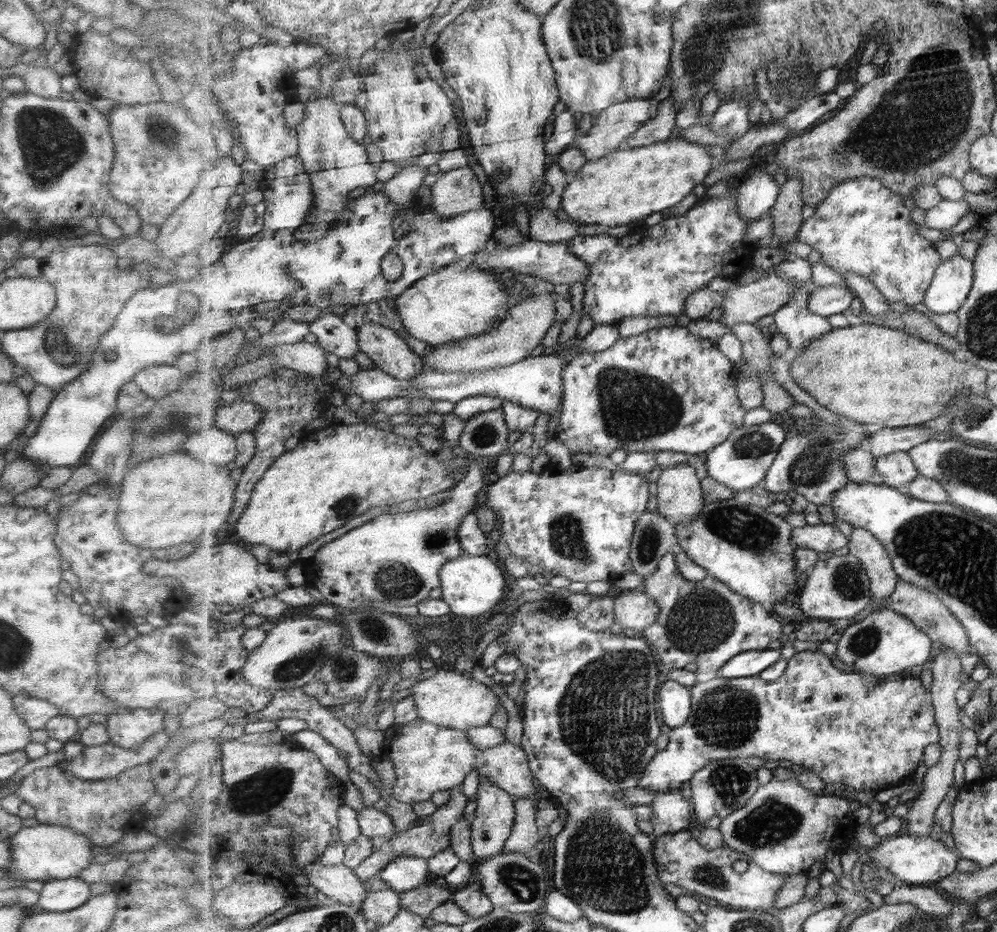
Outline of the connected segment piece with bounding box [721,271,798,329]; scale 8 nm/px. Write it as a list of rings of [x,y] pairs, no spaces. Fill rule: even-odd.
[[[776,271],[771,272],[764,279],[758,279],[747,284],[735,284],[728,287],[726,297],[722,302],[722,322],[730,329],[740,322],[757,323],[761,318],[774,315],[778,310],[785,306],[789,299],[796,293],[798,284],[794,278],[783,278]]]

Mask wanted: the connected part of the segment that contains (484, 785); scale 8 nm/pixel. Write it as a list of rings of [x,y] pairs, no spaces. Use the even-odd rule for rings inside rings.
[[[482,780],[476,796],[475,817],[472,820],[472,847],[480,861],[489,860],[505,852],[505,845],[515,824],[515,804],[512,798],[513,795],[496,786],[492,780]]]

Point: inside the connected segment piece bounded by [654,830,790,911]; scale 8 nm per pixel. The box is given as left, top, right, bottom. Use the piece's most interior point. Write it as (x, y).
(682, 860)

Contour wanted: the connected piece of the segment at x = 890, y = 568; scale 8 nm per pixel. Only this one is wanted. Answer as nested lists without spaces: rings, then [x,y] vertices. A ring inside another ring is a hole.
[[[852,527],[849,538],[849,552],[859,558],[870,576],[872,602],[876,610],[887,607],[883,601],[895,593],[901,578],[886,546],[877,537],[873,537],[871,532],[859,527]]]

